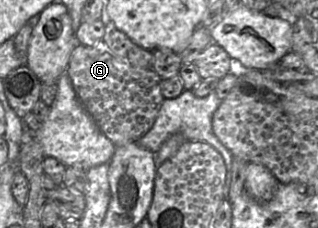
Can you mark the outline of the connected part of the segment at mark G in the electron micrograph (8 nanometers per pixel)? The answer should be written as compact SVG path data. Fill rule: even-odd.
M103 41L94 45L77 44L72 51L67 73L79 100L116 147L138 142L154 125L165 99L160 88L161 78L152 68L133 67L114 54Z

